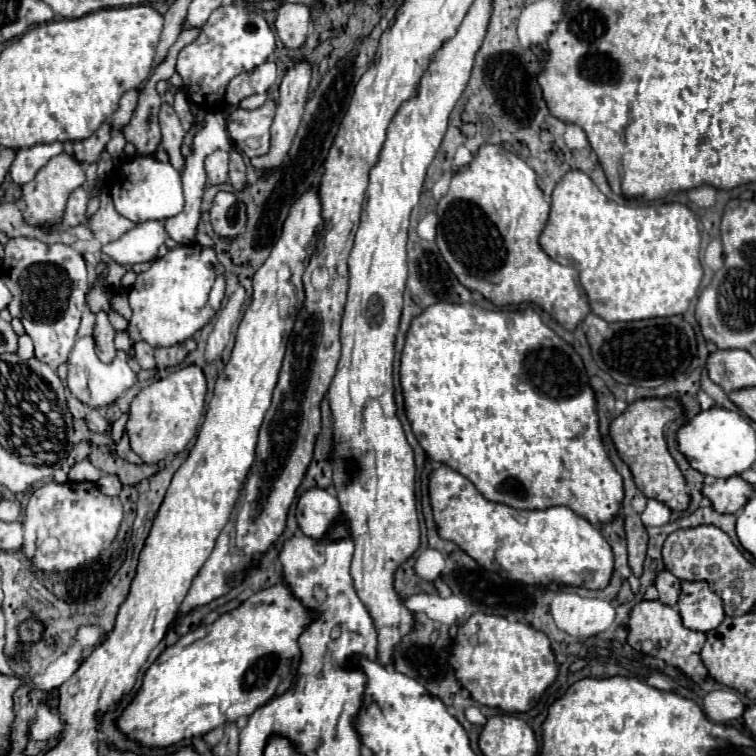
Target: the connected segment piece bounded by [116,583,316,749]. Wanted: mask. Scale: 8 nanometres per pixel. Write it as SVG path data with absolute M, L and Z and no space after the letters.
M280 583L258 591L238 609L218 617L212 625L196 627L178 643L166 647L160 657L146 669L142 687L138 689L134 701L130 701L116 719L118 731L130 741L138 741L146 749L164 749L184 739L198 735L202 737L214 727L238 721L244 715L252 715L258 707L266 705L278 695L278 683L280 693L292 685L292 677L300 661L298 637L314 617L316 613L308 611L298 599L292 597L288 587Z

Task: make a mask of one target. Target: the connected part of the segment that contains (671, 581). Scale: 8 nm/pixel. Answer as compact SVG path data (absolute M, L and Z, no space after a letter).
M662 571L662 573L658 573L658 577L654 581L654 587L658 589L660 601L664 605L676 607L676 599L680 595L680 581L678 581L678 577L674 577L670 571Z

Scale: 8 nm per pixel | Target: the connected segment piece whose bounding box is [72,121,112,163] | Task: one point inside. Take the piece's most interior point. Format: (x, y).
(88, 151)

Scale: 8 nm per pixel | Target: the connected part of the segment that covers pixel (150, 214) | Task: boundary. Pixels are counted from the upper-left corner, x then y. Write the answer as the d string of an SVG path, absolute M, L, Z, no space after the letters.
M152 153L150 157L130 157L124 163L116 165L108 177L108 193L114 201L116 211L130 219L132 223L150 221L150 219L168 219L182 211L184 197L182 197L182 181L180 171L174 169L170 163L158 161Z

